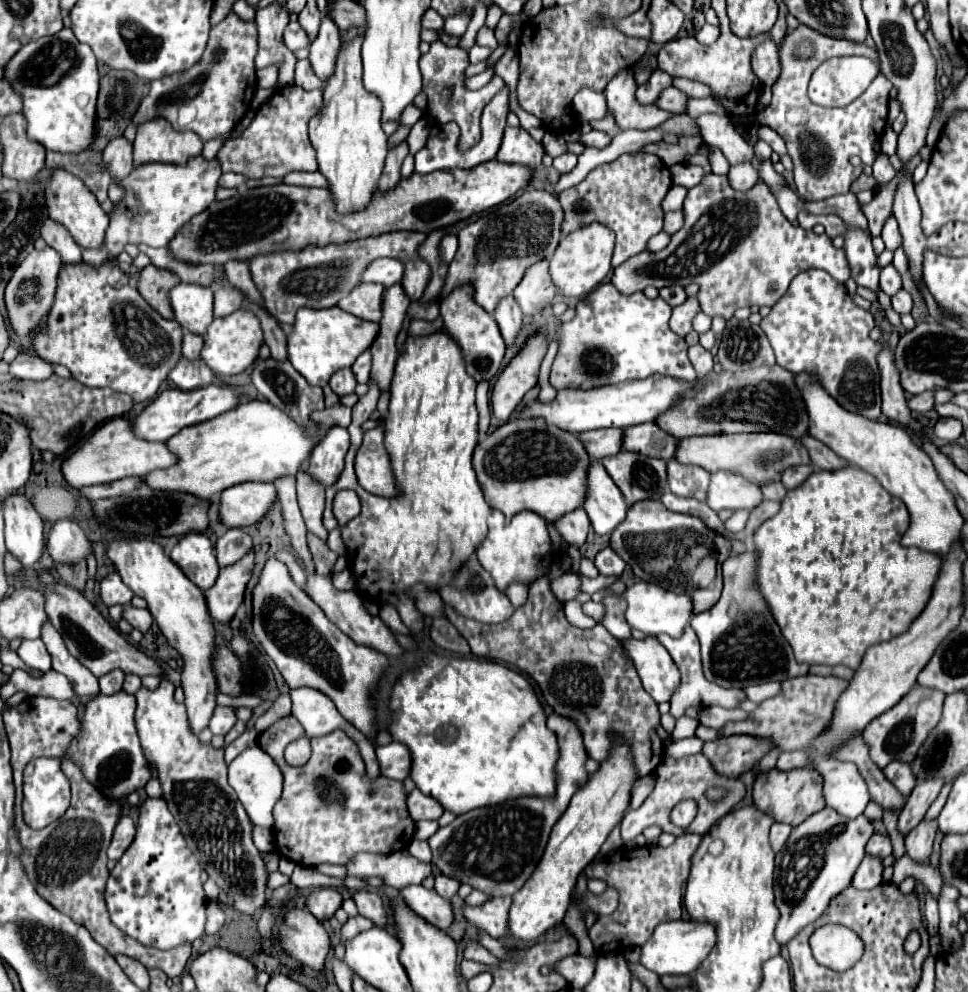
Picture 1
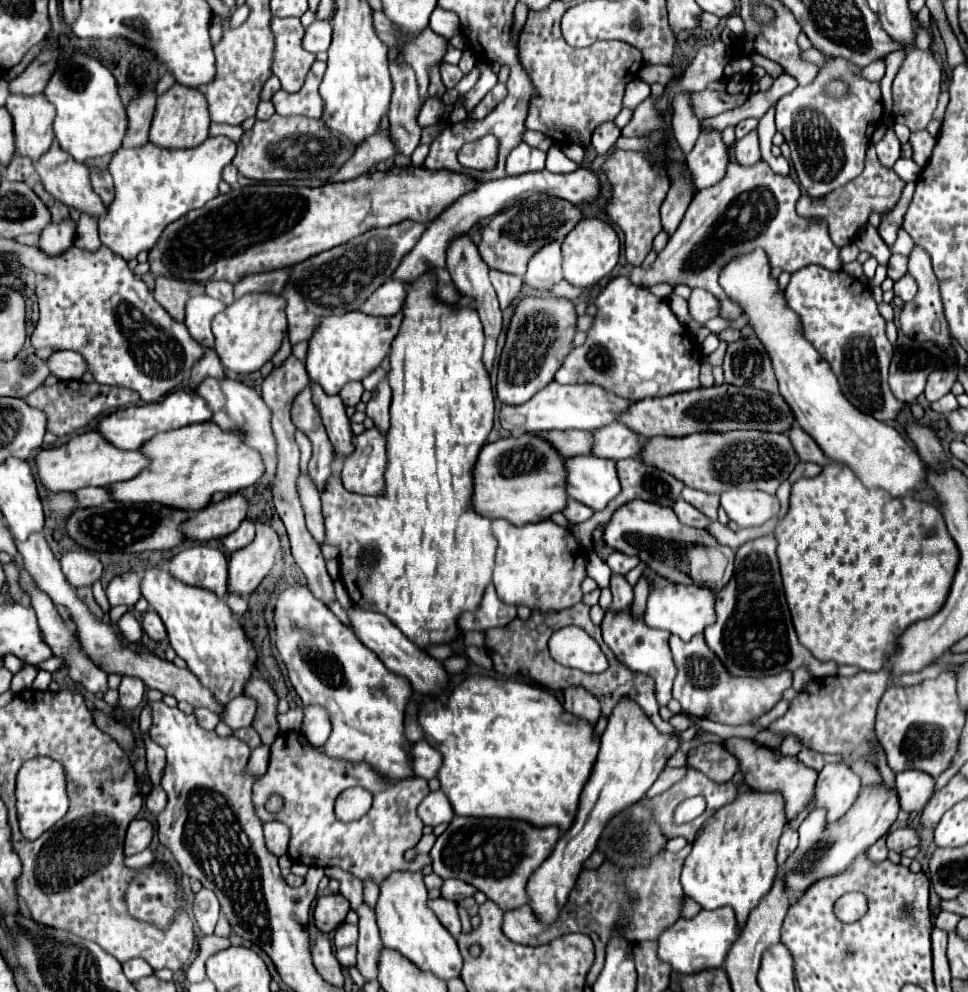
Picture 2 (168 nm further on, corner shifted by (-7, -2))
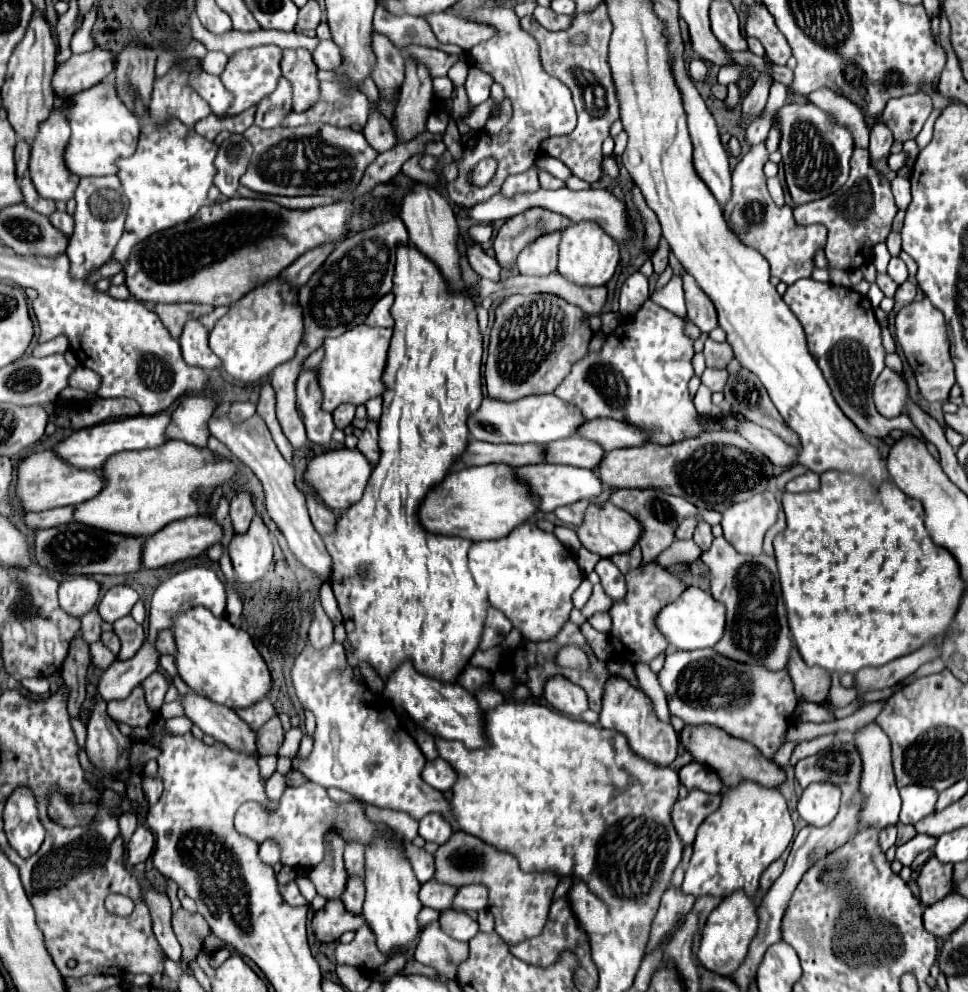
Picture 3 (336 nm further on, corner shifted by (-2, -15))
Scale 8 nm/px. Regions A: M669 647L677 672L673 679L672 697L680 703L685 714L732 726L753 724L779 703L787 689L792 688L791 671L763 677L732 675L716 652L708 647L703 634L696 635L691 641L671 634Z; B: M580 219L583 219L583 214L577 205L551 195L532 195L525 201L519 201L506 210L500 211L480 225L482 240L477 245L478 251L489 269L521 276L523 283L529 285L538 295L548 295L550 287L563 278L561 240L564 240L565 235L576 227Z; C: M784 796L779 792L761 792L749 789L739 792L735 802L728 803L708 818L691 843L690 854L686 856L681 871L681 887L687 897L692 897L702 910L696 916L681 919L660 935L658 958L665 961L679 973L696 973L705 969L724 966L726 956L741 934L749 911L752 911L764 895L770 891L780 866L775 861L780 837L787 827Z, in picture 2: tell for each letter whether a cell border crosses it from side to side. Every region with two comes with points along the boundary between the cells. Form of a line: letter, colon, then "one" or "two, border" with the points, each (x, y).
A: one
B: two, border (560, 240), (553, 239), (550, 242), (546, 242), (527, 261), (522, 277)
C: two, border (702, 909), (728, 905), (733, 910), (740, 928)

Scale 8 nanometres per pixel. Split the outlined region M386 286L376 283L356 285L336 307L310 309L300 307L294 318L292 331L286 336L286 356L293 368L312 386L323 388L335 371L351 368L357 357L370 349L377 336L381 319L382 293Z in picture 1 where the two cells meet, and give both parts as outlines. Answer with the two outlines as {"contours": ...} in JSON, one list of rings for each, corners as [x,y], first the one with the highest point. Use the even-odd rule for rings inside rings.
{"contours":[[[[376,283],[356,285],[347,296],[337,302],[337,306],[363,321],[378,323],[381,319],[382,293],[386,286]]],[[[339,306],[326,309],[300,307],[294,318],[292,331],[286,336],[286,356],[293,368],[312,386],[323,388],[335,371],[351,368],[357,357],[370,349],[377,336],[378,323],[363,321],[346,313]]]]}

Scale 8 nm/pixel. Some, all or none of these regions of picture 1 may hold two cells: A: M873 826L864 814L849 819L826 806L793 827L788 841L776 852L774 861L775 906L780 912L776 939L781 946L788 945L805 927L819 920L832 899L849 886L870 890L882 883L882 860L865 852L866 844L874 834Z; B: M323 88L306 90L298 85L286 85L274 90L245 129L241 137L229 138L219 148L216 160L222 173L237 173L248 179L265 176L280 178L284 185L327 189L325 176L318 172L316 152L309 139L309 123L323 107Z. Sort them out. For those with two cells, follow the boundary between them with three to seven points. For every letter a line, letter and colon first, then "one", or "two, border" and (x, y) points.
A: two, border (866, 856), (860, 861), (851, 879), (851, 885)
B: two, border (317, 171), (291, 171), (281, 179)

